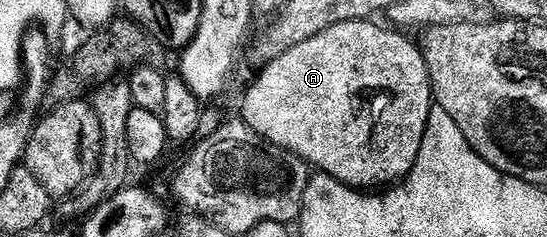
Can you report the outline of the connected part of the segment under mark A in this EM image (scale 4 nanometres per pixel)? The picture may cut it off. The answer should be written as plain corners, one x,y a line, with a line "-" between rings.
364,19
343,21
339,25
331,25
331,29
323,29
323,33
311,37
311,41
303,41
294,47
286,47
283,54
268,60
269,64
262,69
261,76
250,85
249,92
246,93
245,100
241,103
240,118
251,130
259,133
259,137
263,137
268,143
275,144
276,147
295,153
300,159
304,159
306,163
316,168
320,174
330,175
331,178
338,179
346,187
354,189
385,189
404,180
405,176
411,173
411,169
419,157
419,149
423,145
429,114
435,105
433,83
429,79
424,50
418,44
416,47
405,36
408,34
397,29
390,29
388,26
380,27
379,24
373,22
377,21

